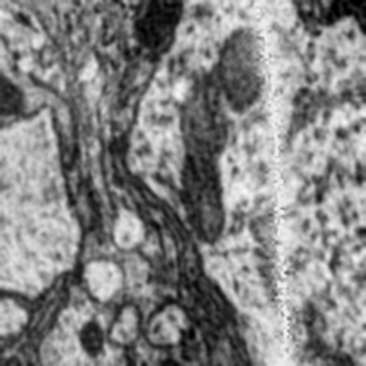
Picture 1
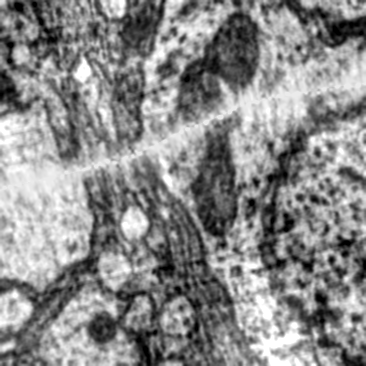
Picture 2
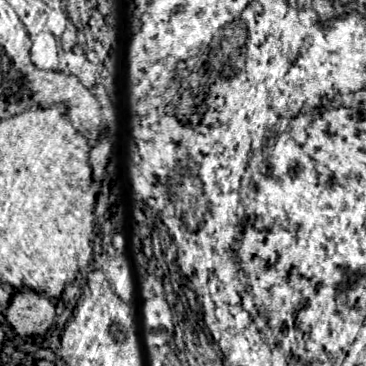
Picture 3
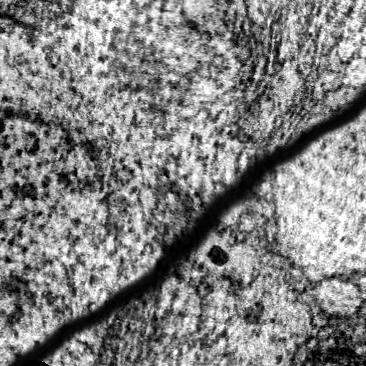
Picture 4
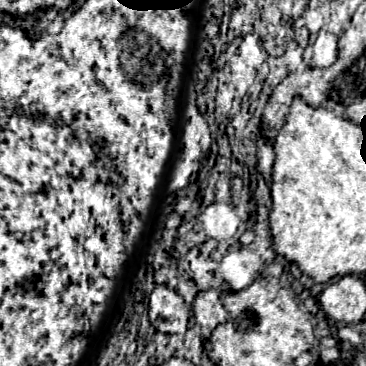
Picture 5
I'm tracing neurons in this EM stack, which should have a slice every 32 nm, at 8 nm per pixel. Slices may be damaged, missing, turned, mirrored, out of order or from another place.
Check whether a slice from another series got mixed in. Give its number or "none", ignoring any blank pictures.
none

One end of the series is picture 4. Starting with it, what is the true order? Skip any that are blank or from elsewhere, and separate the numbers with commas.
4, 3, 5, 2, 1

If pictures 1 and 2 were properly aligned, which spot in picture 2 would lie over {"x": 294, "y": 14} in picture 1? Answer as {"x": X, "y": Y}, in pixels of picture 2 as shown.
{"x": 299, "y": 32}

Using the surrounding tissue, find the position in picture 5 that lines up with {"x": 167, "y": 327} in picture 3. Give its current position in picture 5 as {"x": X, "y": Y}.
{"x": 154, "y": 315}

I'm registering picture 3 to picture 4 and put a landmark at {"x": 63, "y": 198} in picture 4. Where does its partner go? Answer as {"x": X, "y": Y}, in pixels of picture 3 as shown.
{"x": 301, "y": 187}

